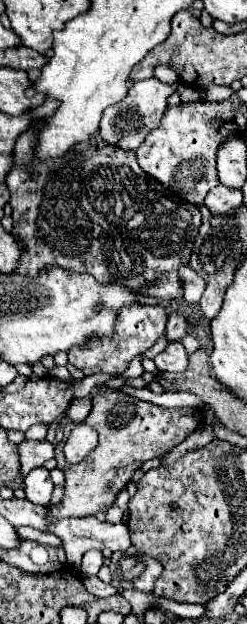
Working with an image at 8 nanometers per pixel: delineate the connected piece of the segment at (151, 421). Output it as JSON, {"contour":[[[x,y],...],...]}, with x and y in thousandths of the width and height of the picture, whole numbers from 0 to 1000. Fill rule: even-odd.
{"contour":[[[393,630],[377,633],[377,655],[336,675],[401,694],[401,713],[312,745],[263,739],[255,713],[263,704],[223,716],[231,748],[263,755],[263,793],[231,809],[198,809],[198,835],[287,832],[287,829],[368,829],[401,819],[433,819],[490,784],[530,771],[530,761],[619,732],[652,732],[700,723],[765,694],[781,694],[814,678],[822,665],[798,655],[660,655],[619,646],[563,643],[506,630]],[[328,752],[328,755],[271,755]]]}

